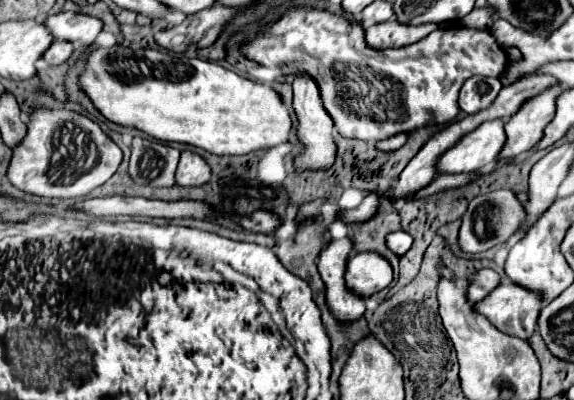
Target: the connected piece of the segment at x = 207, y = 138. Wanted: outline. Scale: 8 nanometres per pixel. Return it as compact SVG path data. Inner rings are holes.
M115 45L111 49L95 49L87 55L87 65L83 69L83 73L79 75L79 87L81 91L91 99L91 103L95 105L95 109L109 121L121 125L121 127L131 127L131 129L137 129L153 139L157 139L159 143L183 143L183 145L191 145L191 147L199 147L199 149L205 149L213 155L247 155L249 151L261 151L261 149L269 149L269 147L275 147L275 145L281 145L281 143L287 143L287 133L291 131L291 117L279 97L279 93L275 93L273 87L269 85L263 85L263 83L253 83L229 69L223 69L221 65L215 65L215 63L209 63L209 61L201 61L197 57L185 57L185 55L177 55L177 53L167 53L167 51L157 51L157 49L131 49L127 45Z

